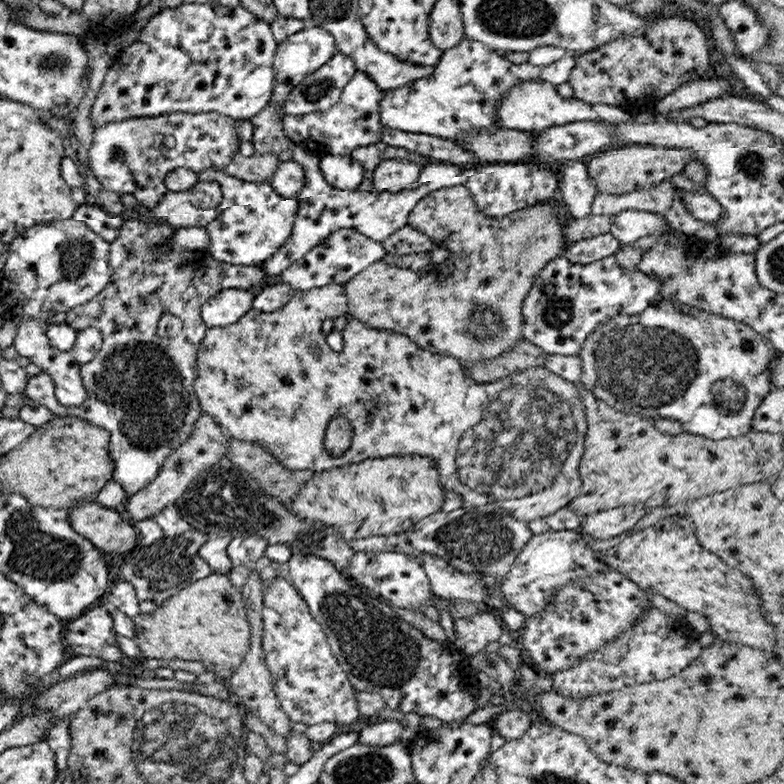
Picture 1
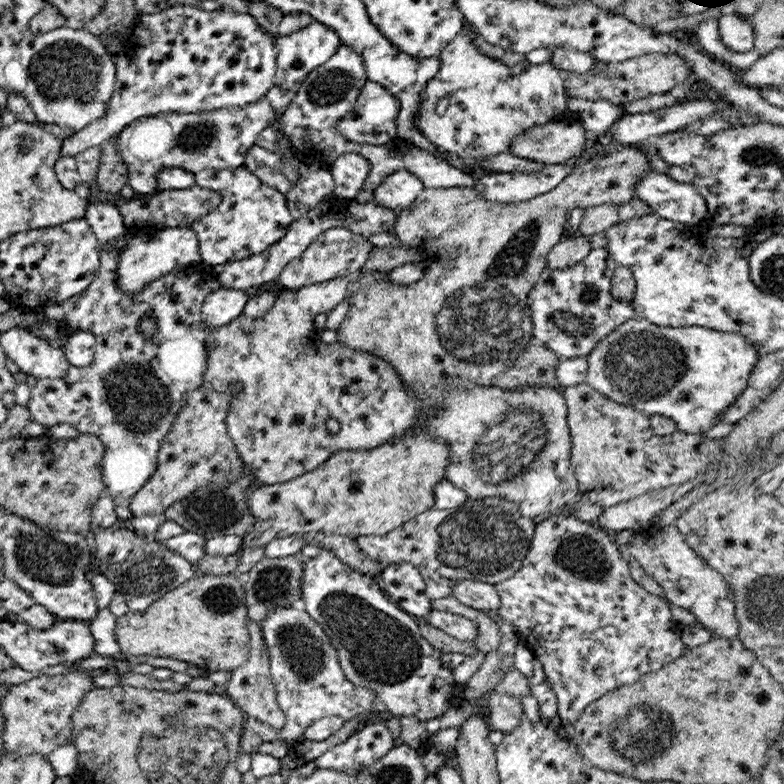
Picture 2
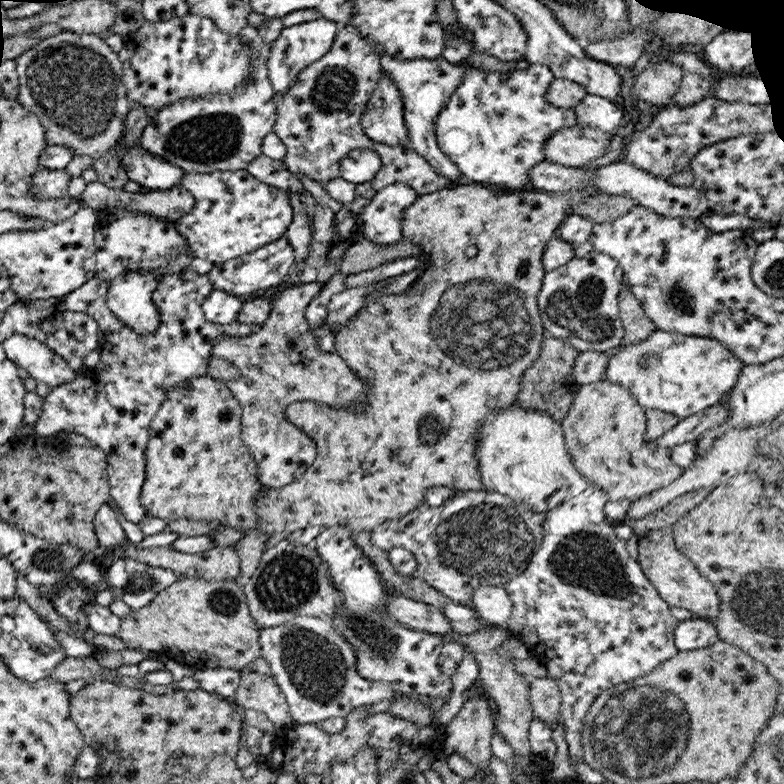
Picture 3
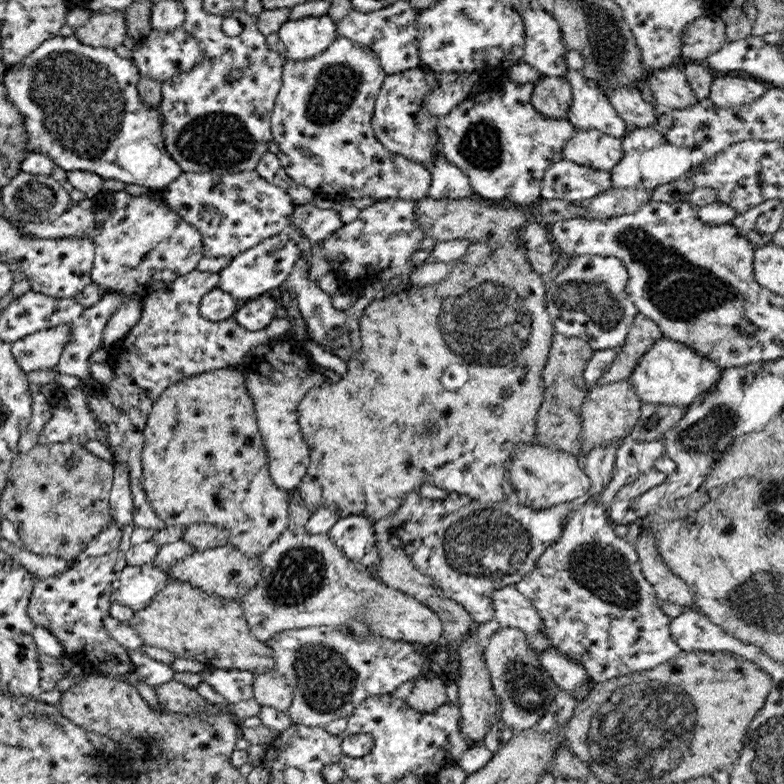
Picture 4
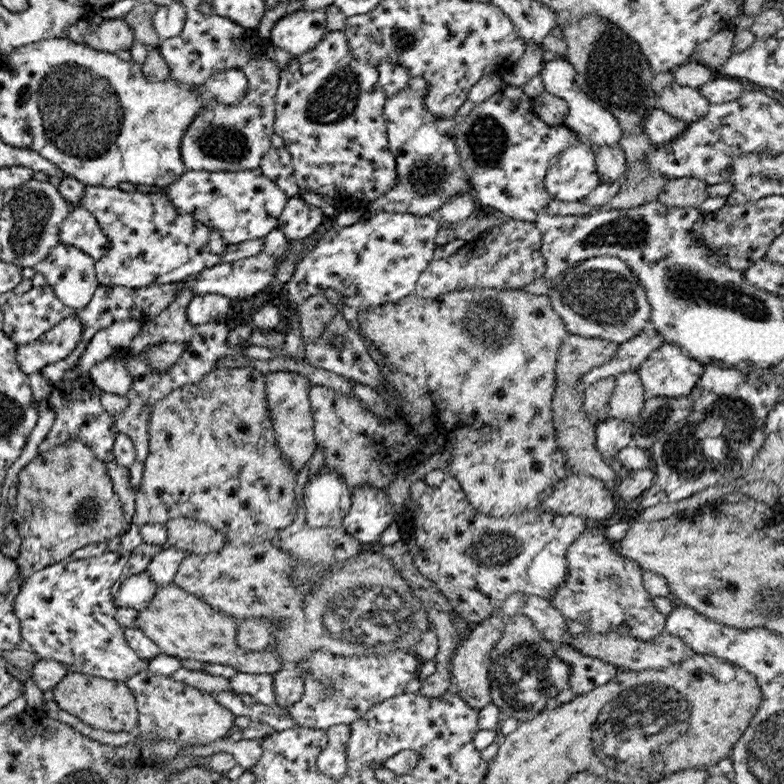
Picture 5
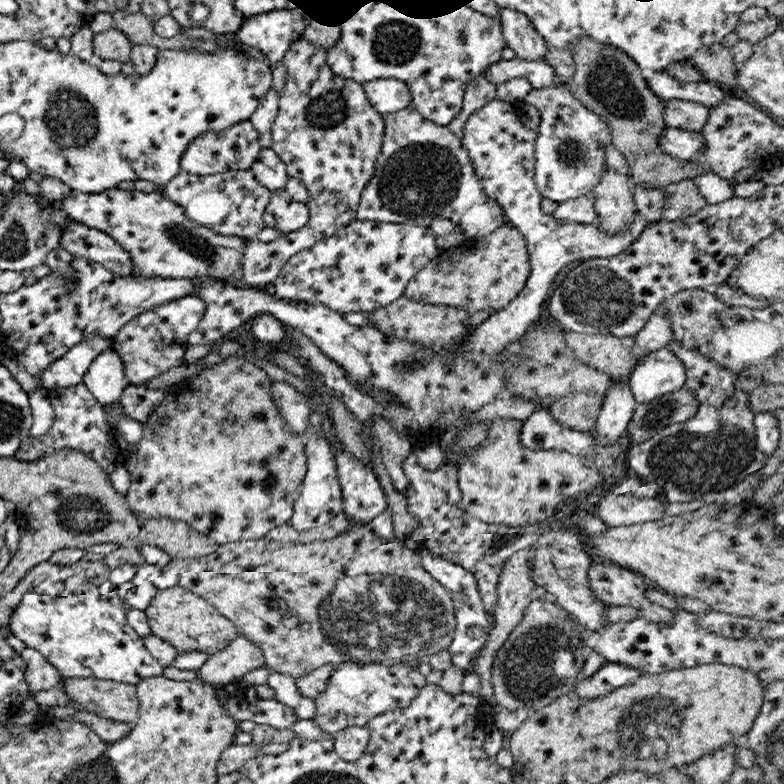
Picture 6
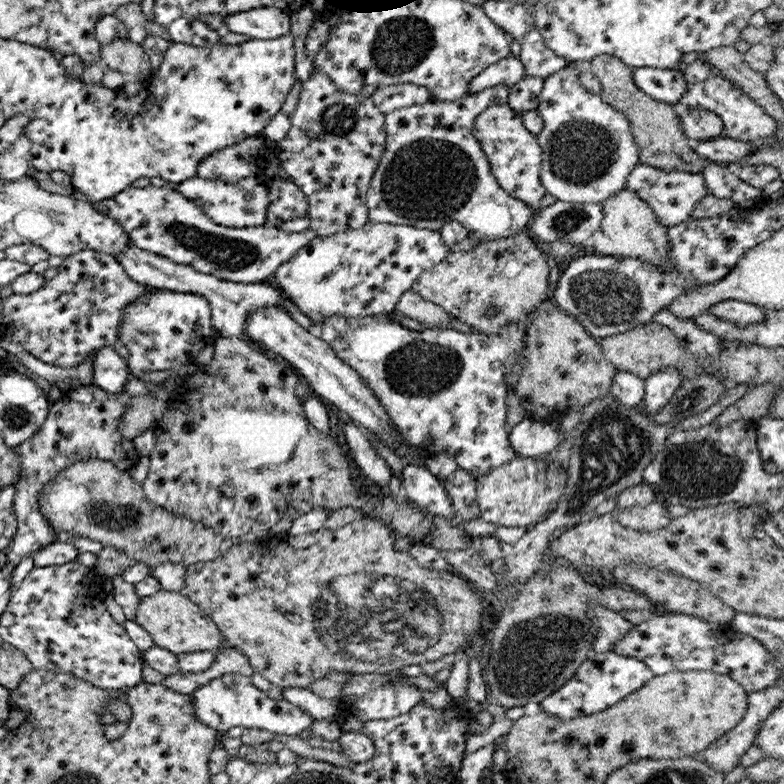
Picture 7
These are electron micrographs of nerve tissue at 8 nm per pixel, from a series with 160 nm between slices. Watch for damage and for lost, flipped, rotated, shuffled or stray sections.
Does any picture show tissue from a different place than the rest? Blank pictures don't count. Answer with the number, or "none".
none

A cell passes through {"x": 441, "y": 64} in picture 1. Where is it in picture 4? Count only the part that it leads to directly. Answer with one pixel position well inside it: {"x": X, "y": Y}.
{"x": 494, "y": 138}

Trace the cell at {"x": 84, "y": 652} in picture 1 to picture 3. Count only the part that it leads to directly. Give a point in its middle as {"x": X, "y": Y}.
{"x": 30, "y": 653}

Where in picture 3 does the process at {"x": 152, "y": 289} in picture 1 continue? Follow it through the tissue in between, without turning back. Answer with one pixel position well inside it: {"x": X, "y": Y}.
{"x": 112, "y": 405}

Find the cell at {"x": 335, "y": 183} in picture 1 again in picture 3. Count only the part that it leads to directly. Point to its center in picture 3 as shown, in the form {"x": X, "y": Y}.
{"x": 360, "y": 166}

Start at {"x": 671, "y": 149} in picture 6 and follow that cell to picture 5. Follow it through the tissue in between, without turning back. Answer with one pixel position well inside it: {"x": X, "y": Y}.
{"x": 659, "y": 128}

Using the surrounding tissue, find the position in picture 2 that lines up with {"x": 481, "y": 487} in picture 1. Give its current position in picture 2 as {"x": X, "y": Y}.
{"x": 475, "y": 487}

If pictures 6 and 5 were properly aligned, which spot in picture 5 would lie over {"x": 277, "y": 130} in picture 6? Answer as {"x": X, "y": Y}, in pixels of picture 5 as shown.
{"x": 286, "y": 129}

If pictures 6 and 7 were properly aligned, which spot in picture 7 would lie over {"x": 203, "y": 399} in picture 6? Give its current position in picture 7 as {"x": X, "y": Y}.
{"x": 212, "y": 398}

